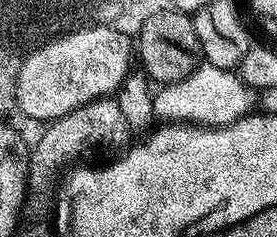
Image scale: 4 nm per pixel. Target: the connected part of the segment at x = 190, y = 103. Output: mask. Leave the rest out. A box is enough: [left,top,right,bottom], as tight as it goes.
[153,62,257,128]

